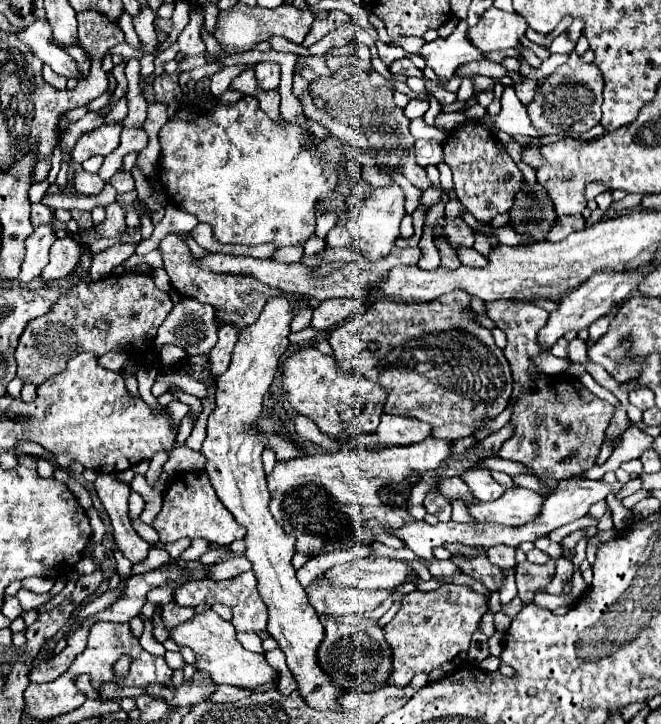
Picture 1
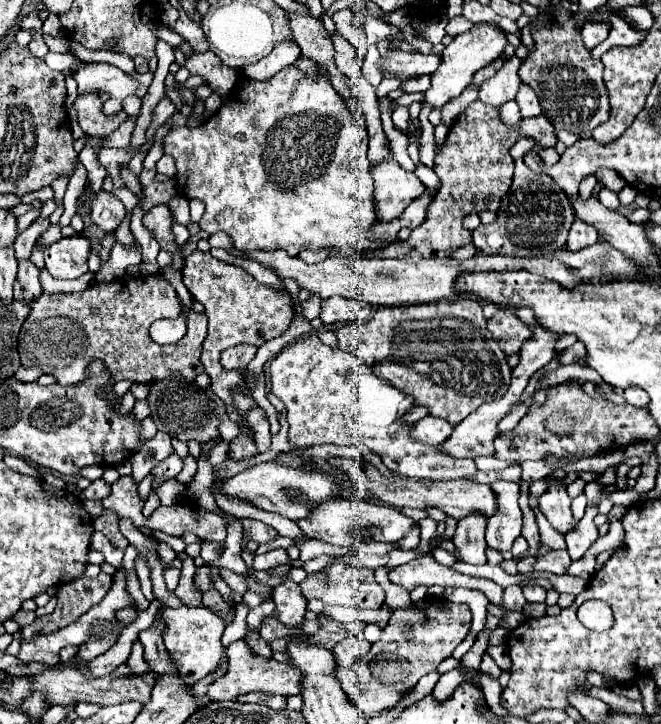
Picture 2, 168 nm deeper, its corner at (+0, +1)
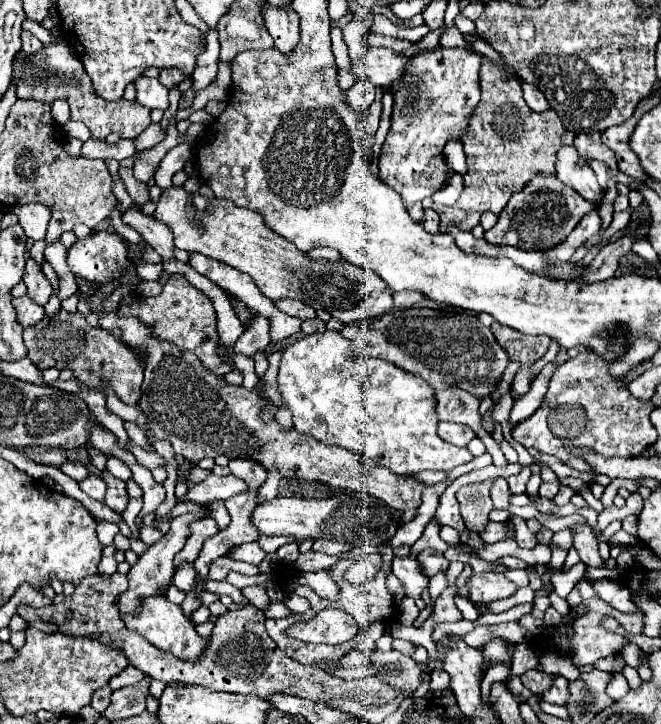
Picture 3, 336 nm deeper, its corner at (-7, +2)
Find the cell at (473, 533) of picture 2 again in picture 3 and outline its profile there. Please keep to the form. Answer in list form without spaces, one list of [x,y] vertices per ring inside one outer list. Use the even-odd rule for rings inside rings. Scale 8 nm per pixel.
[[[486,479],[482,483],[470,483],[462,489],[458,489],[456,499],[460,503],[460,513],[462,519],[466,523],[466,529],[482,533],[486,529],[486,525],[490,523],[490,511],[492,507],[492,499],[490,499],[490,487],[492,487],[492,479]]]

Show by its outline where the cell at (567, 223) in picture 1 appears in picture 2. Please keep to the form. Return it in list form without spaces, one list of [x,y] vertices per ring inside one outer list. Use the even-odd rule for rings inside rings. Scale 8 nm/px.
[[[575,218],[575,222],[573,222],[573,226],[571,226],[571,230],[569,230],[569,240],[567,240],[567,250],[571,250],[571,252],[575,252],[575,250],[579,250],[579,248],[585,248],[585,246],[591,246],[593,242],[597,242],[597,232],[595,232],[595,228],[593,226],[589,226],[589,224],[585,224],[583,220],[579,220],[579,218]]]

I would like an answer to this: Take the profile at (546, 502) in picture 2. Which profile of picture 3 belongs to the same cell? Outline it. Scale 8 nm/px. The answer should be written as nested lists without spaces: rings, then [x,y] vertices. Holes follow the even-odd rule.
[[[584,521],[584,523],[572,525],[570,531],[574,533],[574,547],[576,547],[580,559],[590,567],[602,567],[604,561],[598,553],[598,541],[596,541],[594,529]]]

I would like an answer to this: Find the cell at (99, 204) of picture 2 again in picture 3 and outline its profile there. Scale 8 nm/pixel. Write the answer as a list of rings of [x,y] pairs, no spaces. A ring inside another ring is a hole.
[[[134,205],[134,207],[130,207],[128,211],[124,211],[124,213],[122,213],[122,221],[124,221],[128,227],[136,229],[136,231],[144,237],[144,241],[146,241],[150,247],[154,247],[154,251],[158,251],[158,255],[160,255],[164,261],[172,259],[174,241],[172,241],[170,229],[168,229],[166,225],[158,223],[154,217],[144,215],[144,213],[140,211],[140,205]]]

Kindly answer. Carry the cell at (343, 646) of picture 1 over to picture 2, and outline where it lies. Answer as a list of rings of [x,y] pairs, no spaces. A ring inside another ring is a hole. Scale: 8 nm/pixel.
[[[349,636],[343,642],[339,642],[333,652],[335,652],[335,662],[339,666],[351,666],[355,664],[355,660],[365,654],[371,648],[371,644],[367,640],[363,640],[363,636]]]

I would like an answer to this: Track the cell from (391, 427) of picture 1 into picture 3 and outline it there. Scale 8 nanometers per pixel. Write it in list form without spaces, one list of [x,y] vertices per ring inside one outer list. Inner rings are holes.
[[[438,423],[438,435],[446,441],[446,443],[452,443],[452,445],[458,445],[458,447],[466,447],[470,439],[474,439],[474,431],[466,425],[458,425],[458,423]]]

